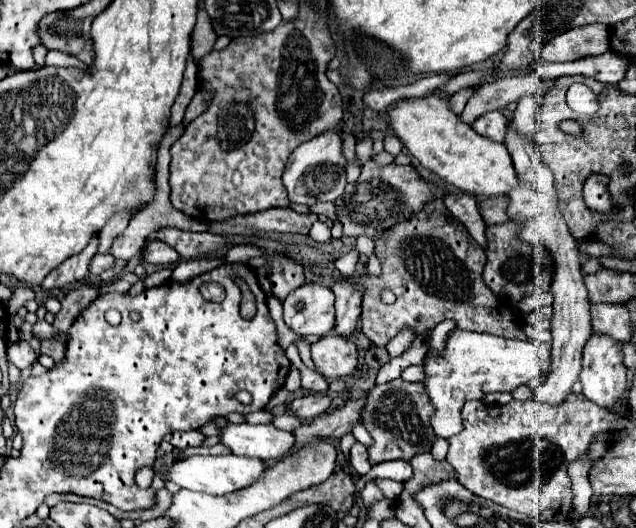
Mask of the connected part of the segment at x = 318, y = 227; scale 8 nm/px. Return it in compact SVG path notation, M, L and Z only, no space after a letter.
M316 221L312 225L312 229L310 229L310 235L316 241L330 241L330 227L326 223L322 223L322 221Z

